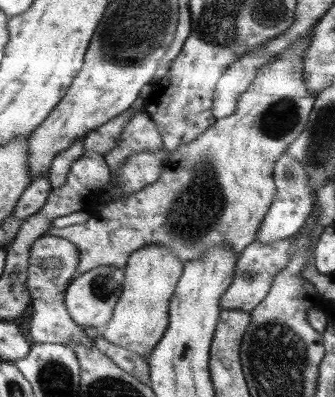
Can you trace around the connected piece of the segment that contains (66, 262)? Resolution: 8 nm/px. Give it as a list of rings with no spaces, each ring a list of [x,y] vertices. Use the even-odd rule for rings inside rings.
[[[42,235],[31,244],[26,283],[33,311],[29,323],[29,339],[33,343],[66,344],[75,341],[96,348],[94,339],[89,338],[84,328],[69,316],[65,306],[65,291],[76,273],[79,254],[78,248],[71,241],[53,235]]]

